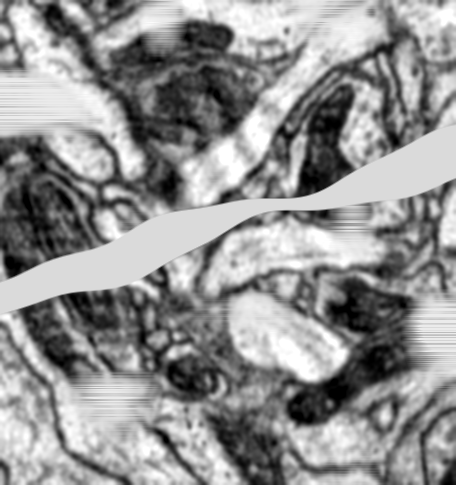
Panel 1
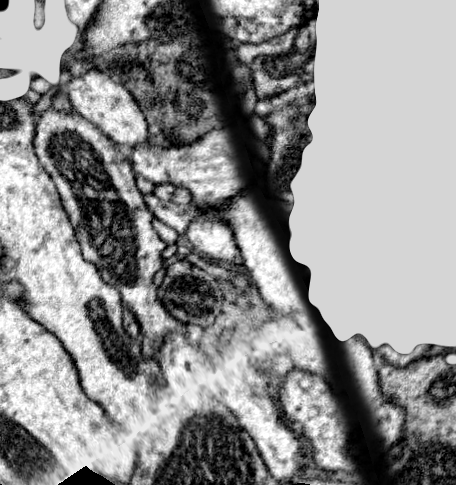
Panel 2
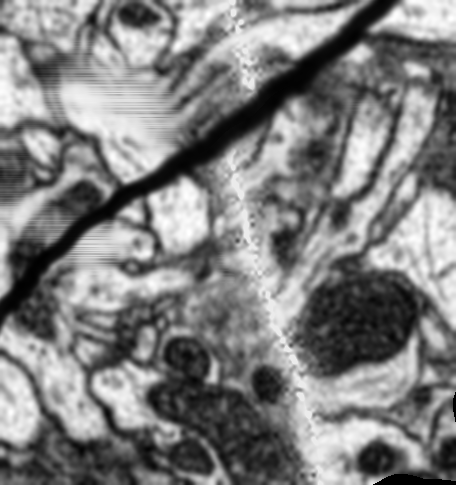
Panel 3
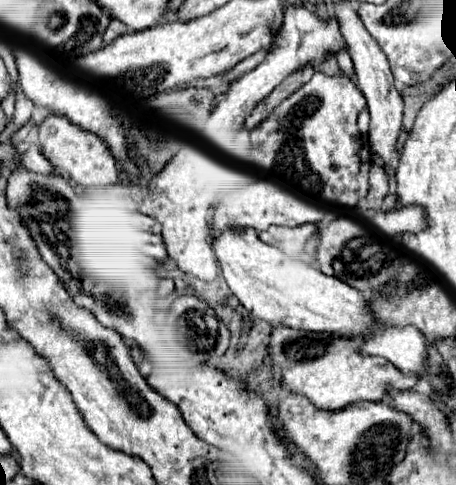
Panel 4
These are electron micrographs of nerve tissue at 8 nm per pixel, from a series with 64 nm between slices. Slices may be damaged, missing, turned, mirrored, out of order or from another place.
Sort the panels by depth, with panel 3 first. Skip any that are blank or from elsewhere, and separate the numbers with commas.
3, 1, 4, 2

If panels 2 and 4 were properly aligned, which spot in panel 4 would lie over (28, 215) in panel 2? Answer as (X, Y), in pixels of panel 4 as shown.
(10, 277)

